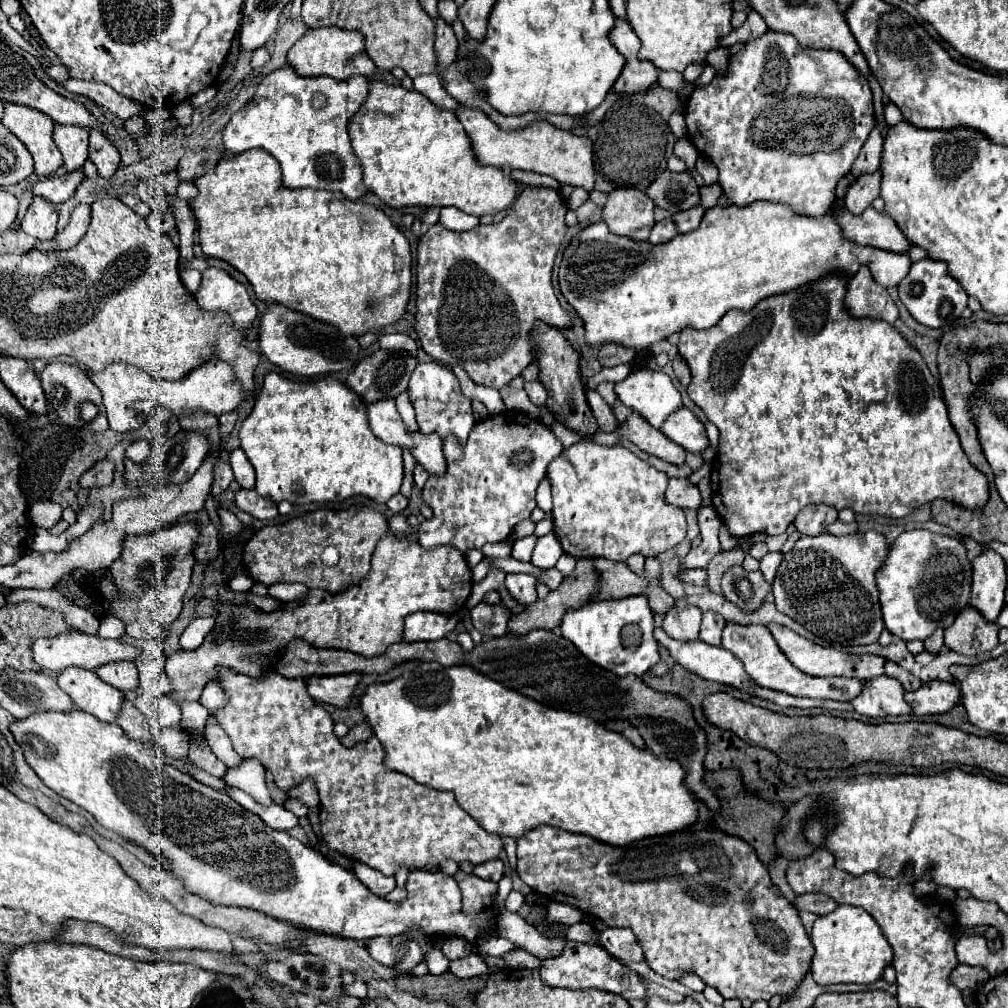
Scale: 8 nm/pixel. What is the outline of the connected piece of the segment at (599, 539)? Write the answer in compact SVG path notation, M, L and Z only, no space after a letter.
M579 441L565 449L549 467L547 477L553 489L555 505L555 535L563 545L563 551L573 557L605 557L611 561L627 561L629 555L641 553L643 557L657 557L673 549L687 535L685 513L679 507L665 503L667 473L641 461L623 445L603 447L591 441Z

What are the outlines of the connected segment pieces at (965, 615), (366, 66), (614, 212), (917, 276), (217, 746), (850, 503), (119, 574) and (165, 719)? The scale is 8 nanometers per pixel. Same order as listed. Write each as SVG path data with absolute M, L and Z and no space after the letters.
M965 607L955 623L945 629L945 647L961 655L977 655L995 649L999 627L987 621L975 607Z
M337 27L309 29L291 49L289 49L289 65L299 71L299 75L315 77L329 75L333 79L347 79L351 75L369 77L377 69L365 51L365 35L359 31L345 31Z
M619 187L607 197L603 221L609 225L611 233L645 241L655 223L653 209L655 205L643 191L635 191L635 187Z
M923 259L911 265L909 275L897 285L899 299L909 309L909 313L925 327L939 329L945 325L953 325L961 313L967 309L967 293L965 289L949 275L947 263Z
M207 719L207 727L205 727L205 733L207 733L207 743L211 747L211 751L227 765L227 767L237 767L243 759L233 751L231 747L231 741L227 739L227 735L217 727L215 719Z
M841 273L825 275L815 283L807 283L795 291L787 291L785 295L773 295L761 299L749 313L743 311L727 311L723 319L707 329L695 331L693 327L685 327L679 333L679 355L687 361L691 369L691 383L687 393L695 405L703 409L707 419L719 429L719 455L713 459L711 467L711 489L713 489L713 507L721 515L721 521L729 527L733 537L747 537L755 533L781 535L787 525L793 523L795 515L809 503L825 503L835 507L837 511L849 507L855 513L879 513L887 517L905 517L917 507L931 503L931 499L947 499L965 509L983 509L989 503L989 481L973 463L969 463L965 451L961 449L959 437L951 427L947 417L947 407L941 397L941 389L937 379L931 375L925 359L919 355L915 347L911 347L903 335L889 323L871 317L851 317L845 307L845 291L849 277Z
M187 521L149 535L127 537L123 543L121 557L111 565L115 583L121 589L123 597L119 603L109 603L105 599L95 603L95 615L103 611L117 615L125 623L127 635L135 639L157 637L181 613L183 595L189 587L191 569L195 563L193 549L197 547L199 535L201 525L195 521Z
M161 697L161 727L177 725L179 719L181 719L179 705L175 701L171 701L169 697Z

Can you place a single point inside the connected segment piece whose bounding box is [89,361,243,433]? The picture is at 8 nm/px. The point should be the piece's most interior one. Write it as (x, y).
(129, 395)

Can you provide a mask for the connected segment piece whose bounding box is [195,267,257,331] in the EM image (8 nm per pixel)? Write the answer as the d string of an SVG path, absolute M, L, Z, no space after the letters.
M209 267L203 271L201 287L195 293L199 307L207 311L227 311L237 329L247 329L257 317L257 309L249 299L245 285L235 281L227 271Z

